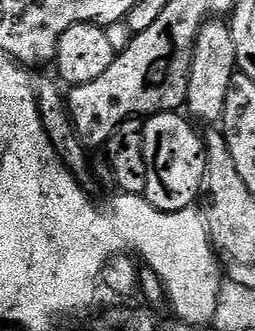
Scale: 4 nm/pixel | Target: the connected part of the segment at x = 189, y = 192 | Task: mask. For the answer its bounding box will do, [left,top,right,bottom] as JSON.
[143,111,206,213]

